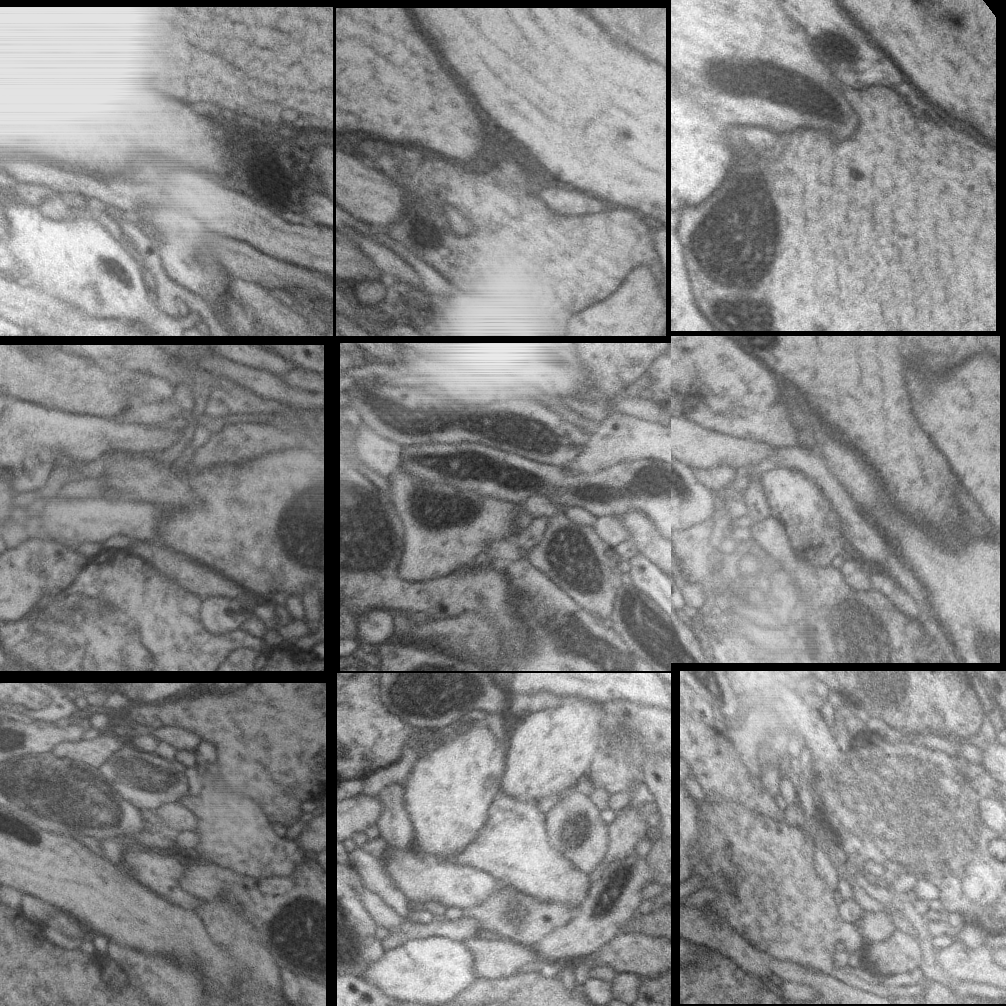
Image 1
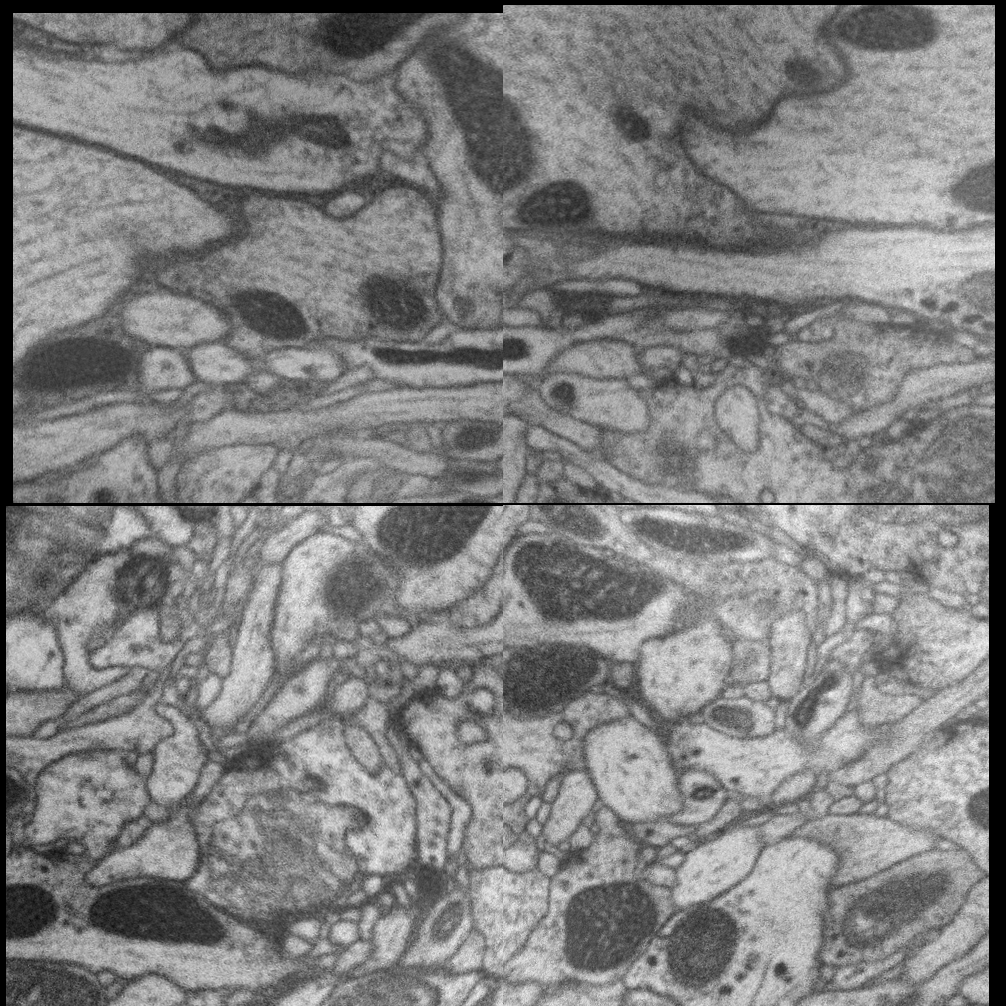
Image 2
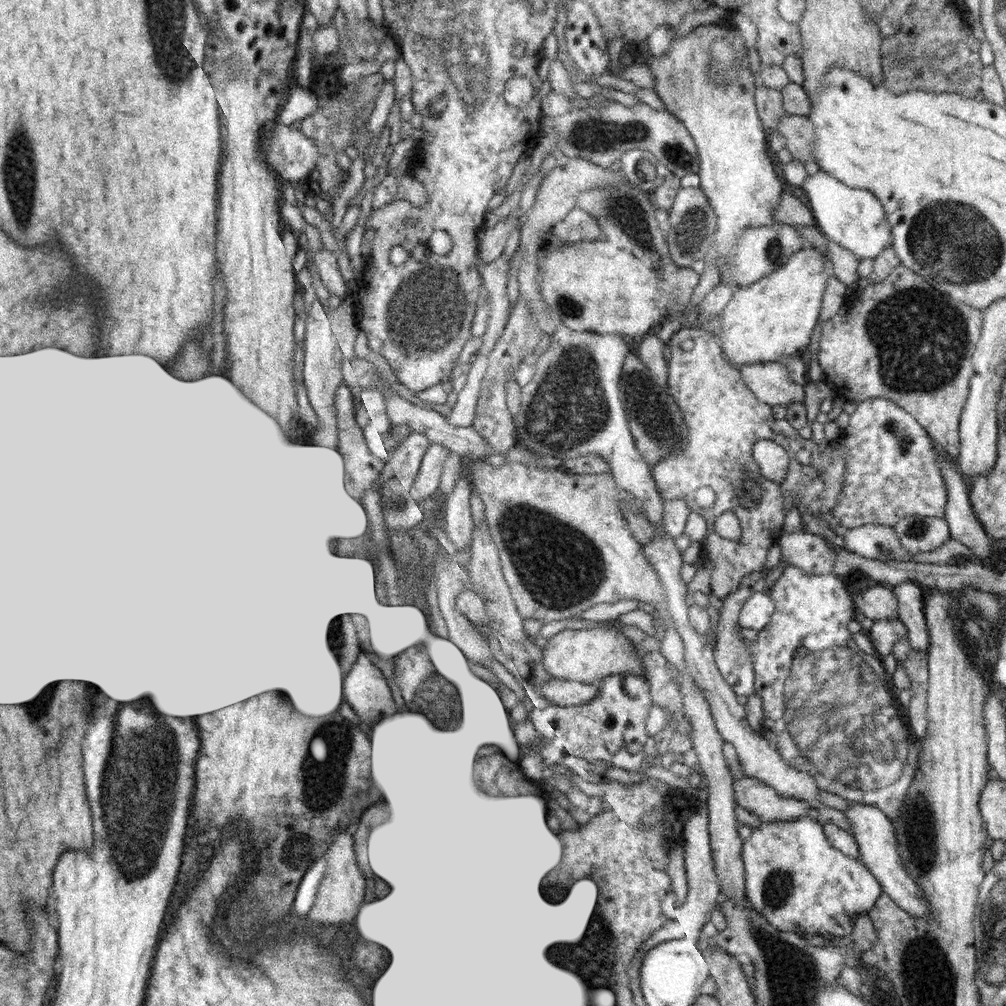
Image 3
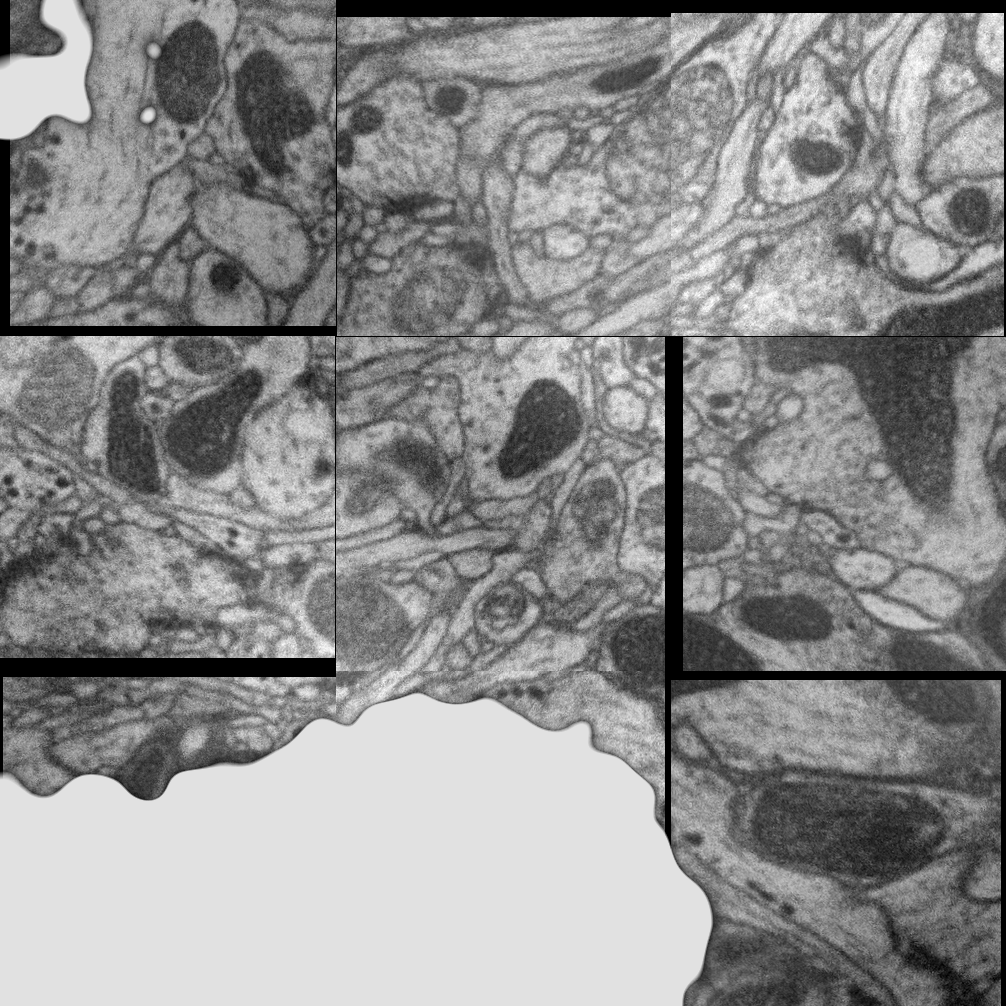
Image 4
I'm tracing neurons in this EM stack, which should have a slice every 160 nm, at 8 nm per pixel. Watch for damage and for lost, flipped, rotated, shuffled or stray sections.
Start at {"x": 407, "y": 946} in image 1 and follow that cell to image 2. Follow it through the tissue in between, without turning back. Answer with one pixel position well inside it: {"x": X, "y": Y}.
{"x": 707, "y": 869}

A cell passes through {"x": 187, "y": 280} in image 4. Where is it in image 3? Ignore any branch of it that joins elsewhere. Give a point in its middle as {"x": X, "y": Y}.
{"x": 792, "y": 213}

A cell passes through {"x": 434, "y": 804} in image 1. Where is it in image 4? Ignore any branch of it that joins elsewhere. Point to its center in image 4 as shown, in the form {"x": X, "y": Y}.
{"x": 272, "y": 242}

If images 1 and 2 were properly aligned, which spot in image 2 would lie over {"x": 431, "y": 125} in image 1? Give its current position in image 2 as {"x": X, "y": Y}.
{"x": 218, "y": 227}

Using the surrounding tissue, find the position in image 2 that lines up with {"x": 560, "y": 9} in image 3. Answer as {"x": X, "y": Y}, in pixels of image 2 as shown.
{"x": 968, "y": 597}

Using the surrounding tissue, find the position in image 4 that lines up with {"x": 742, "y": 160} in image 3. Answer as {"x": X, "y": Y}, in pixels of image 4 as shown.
{"x": 139, "y": 314}

